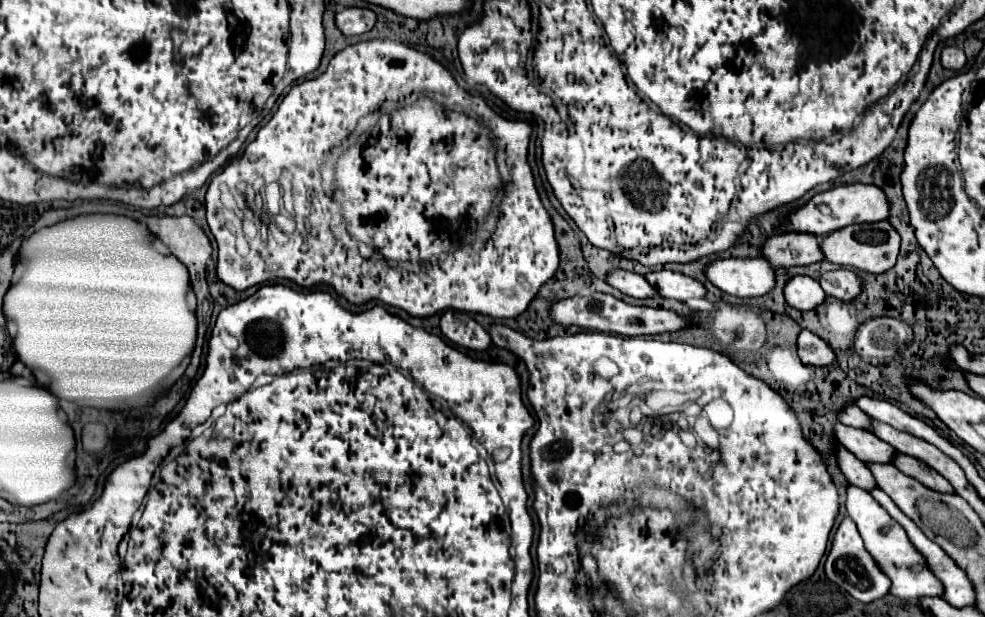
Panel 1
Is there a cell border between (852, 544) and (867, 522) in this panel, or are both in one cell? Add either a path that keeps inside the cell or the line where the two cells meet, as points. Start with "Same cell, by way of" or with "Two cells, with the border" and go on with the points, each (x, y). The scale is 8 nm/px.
Two cells, with the border (848, 515), (857, 525), (857, 530), (869, 554), (873, 556), (881, 570), (891, 579), (892, 584), (889, 594)

